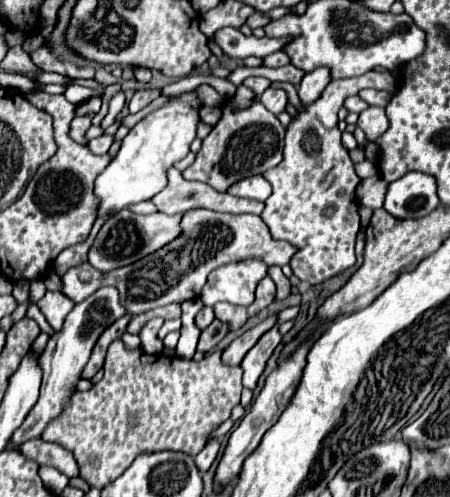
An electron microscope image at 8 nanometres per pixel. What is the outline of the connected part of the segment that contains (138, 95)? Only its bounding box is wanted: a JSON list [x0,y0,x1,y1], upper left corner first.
[129,88,161,114]

